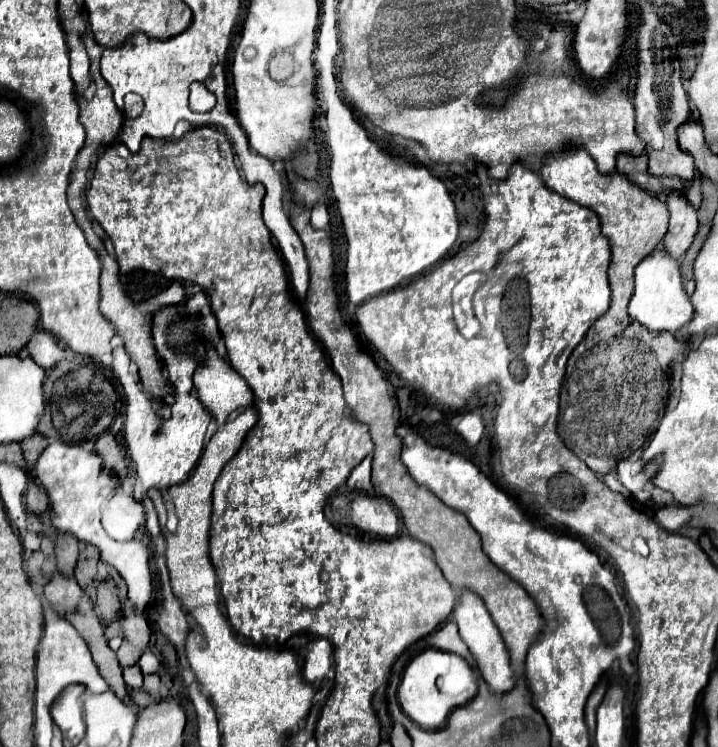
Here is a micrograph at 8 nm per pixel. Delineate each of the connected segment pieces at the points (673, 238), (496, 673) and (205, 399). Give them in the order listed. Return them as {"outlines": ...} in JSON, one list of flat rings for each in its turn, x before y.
{"outlines":[[[668,193,662,199,666,201,670,211,670,227,662,241,664,251,668,251,672,259,682,259,698,231,698,217,686,195,680,197,676,193]],[[460,589,460,595,458,595,458,601,454,605,454,619,458,623,458,629,460,629,460,637,462,641,468,645,472,657,476,659,476,665,484,677,484,681,488,683,490,691,494,693,506,693,506,691,512,691,512,687,516,685,516,677,514,677,514,669,512,669,512,663,510,663,510,653,504,645,504,639,496,627,496,623,492,621,484,601,472,593,470,589]],[[206,347,206,361,204,365,200,365,196,371,194,371,194,387,196,387,196,393,198,393,198,399,202,401,202,405,212,413,212,417,216,419,216,423,222,427,226,423,226,417,240,409,240,407,246,407,250,403,254,403,254,395,252,395,252,389,248,387,248,383,232,369,232,365,222,359,214,347]]]}

